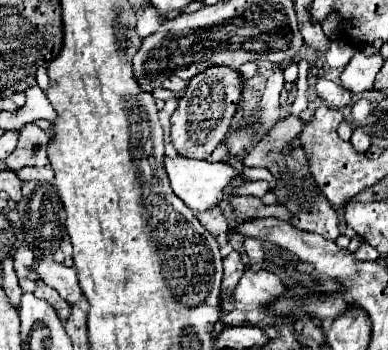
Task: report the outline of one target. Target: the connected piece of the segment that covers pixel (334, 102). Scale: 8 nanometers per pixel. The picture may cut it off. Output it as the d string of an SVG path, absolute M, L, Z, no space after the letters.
M319 80L317 82L317 96L323 102L327 102L327 106L331 106L331 108L343 108L343 106L351 104L353 94L331 80Z

